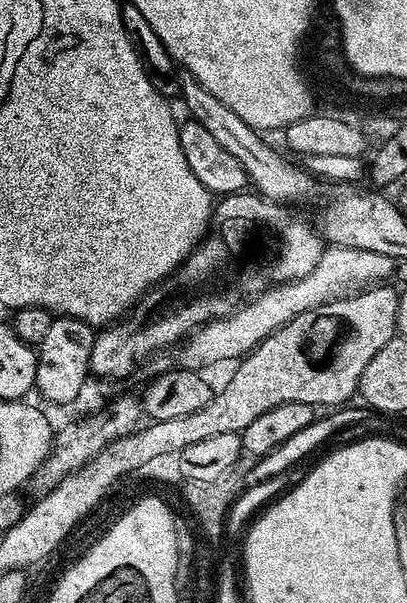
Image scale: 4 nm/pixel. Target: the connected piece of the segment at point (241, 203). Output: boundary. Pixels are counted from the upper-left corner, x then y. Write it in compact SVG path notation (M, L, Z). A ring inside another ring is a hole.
M246 190L244 192L234 192L225 194L216 201L211 217L211 231L202 239L201 243L194 248L186 260L176 268L172 274L165 277L159 284L153 285L128 312L119 320L114 320L112 324L102 327L100 331L93 337L93 349L89 355L89 371L94 377L110 376L111 379L117 380L120 376L129 376L136 370L137 364L141 364L148 358L152 352L157 352L160 348L165 348L168 344L176 345L178 342L184 341L186 337L197 331L202 324L210 324L213 320L221 320L225 316L229 316L232 312L236 312L242 304L246 303L250 298L256 297L258 294L267 291L279 284L288 284L295 280L303 280L307 276L314 275L318 271L321 263L321 253L323 251L323 241L312 227L308 228L301 220L293 220L294 209L292 207L277 204L273 200L268 200L265 196L257 195L256 191Z

